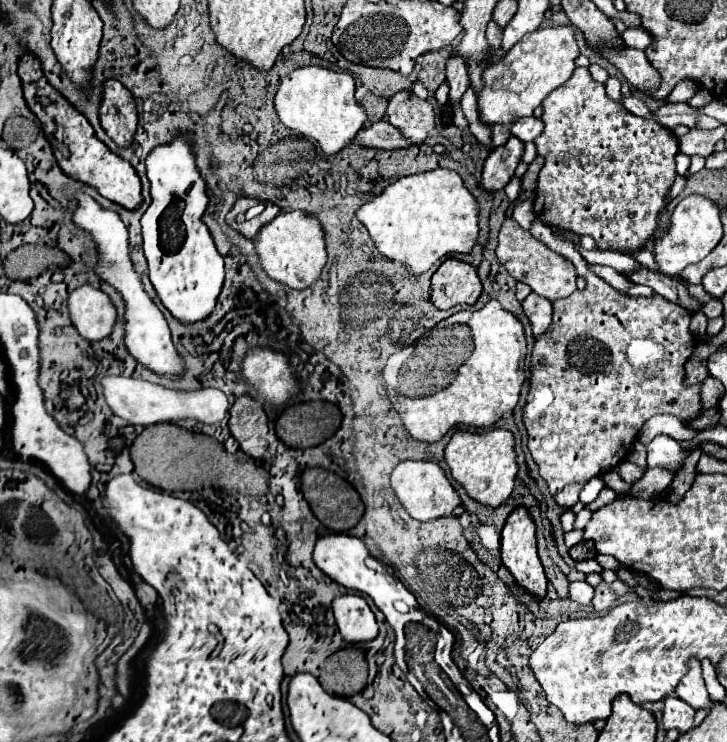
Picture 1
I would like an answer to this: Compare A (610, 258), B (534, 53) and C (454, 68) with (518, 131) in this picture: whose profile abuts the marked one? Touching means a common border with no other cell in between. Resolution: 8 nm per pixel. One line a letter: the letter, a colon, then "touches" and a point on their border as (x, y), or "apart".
A: apart
B: touches (520, 117)
C: apart

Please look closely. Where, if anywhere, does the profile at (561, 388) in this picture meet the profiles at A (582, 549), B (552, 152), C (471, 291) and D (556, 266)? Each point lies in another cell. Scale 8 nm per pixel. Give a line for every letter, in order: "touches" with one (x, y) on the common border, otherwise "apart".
A: apart
B: touches (544, 222)
C: apart
D: touches (554, 251)

